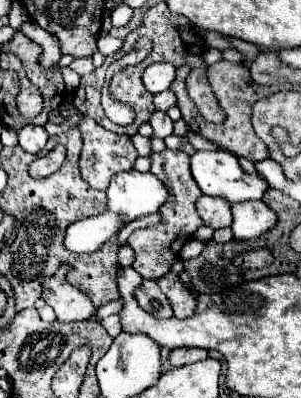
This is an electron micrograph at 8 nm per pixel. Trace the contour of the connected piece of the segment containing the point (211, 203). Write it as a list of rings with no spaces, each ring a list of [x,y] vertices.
[[[203,195],[197,201],[197,211],[199,211],[203,223],[213,227],[213,229],[231,227],[231,211],[229,211],[227,199],[217,199],[217,197]]]

